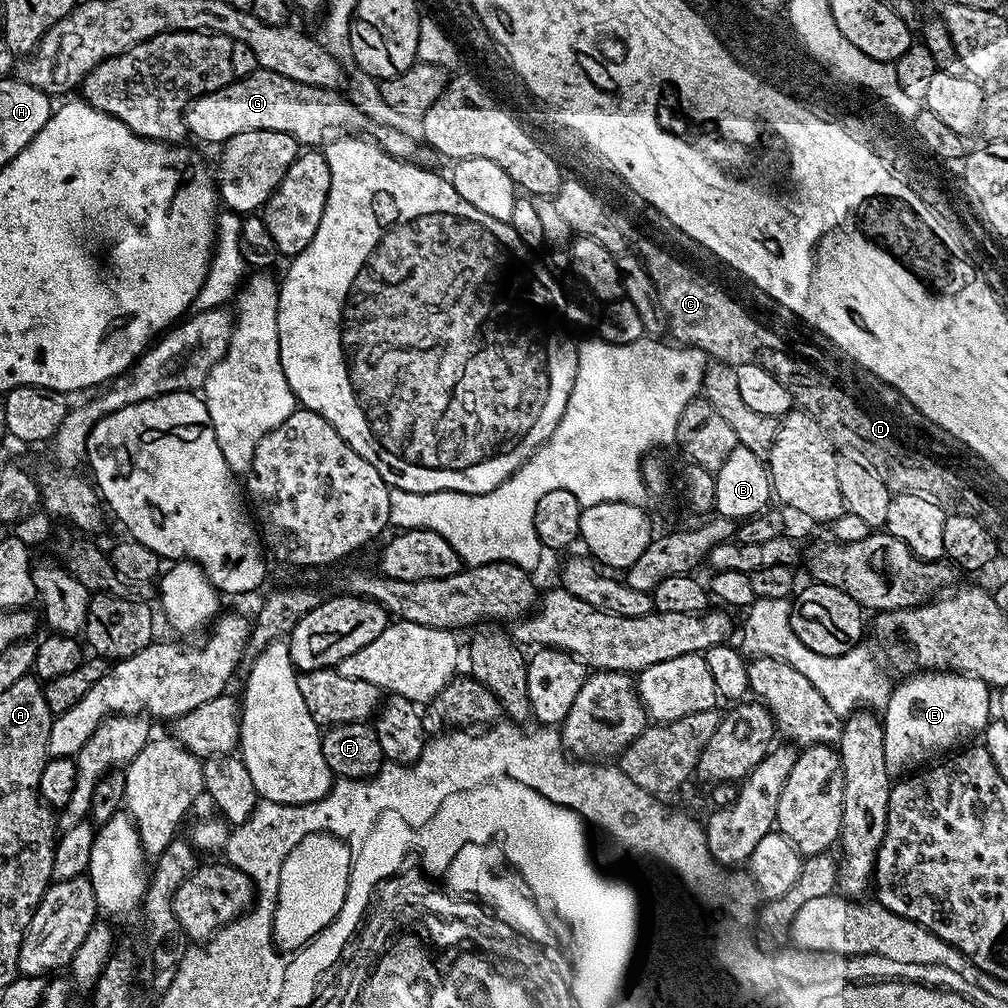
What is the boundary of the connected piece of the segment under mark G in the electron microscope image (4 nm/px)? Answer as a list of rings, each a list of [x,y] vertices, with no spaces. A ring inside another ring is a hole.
[[[259,67],[254,74],[233,79],[227,88],[193,100],[184,111],[184,127],[189,137],[216,146],[223,146],[227,140],[234,138],[234,134],[242,134],[246,130],[278,130],[282,134],[290,134],[301,146],[327,146],[334,140],[359,137],[370,128],[368,116],[362,114],[362,110],[358,110],[347,95],[340,94],[330,88],[306,86],[302,82],[294,82],[294,78],[282,78],[282,74]]]

